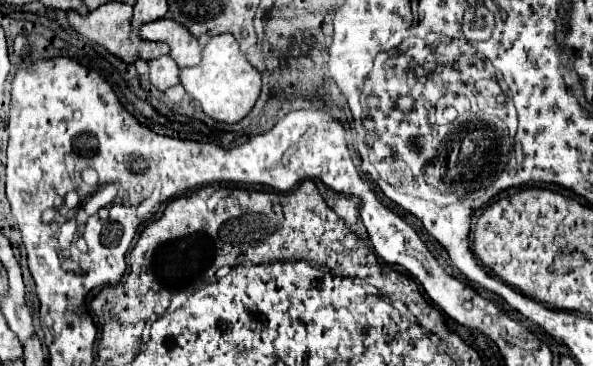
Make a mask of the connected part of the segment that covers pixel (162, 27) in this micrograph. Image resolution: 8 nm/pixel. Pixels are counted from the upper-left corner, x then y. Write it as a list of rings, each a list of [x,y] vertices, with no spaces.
[[[162,18],[150,24],[144,24],[140,28],[140,38],[152,40],[152,42],[166,42],[170,46],[170,58],[180,68],[196,66],[200,62],[202,46],[184,26],[178,26],[178,22],[170,18]]]

